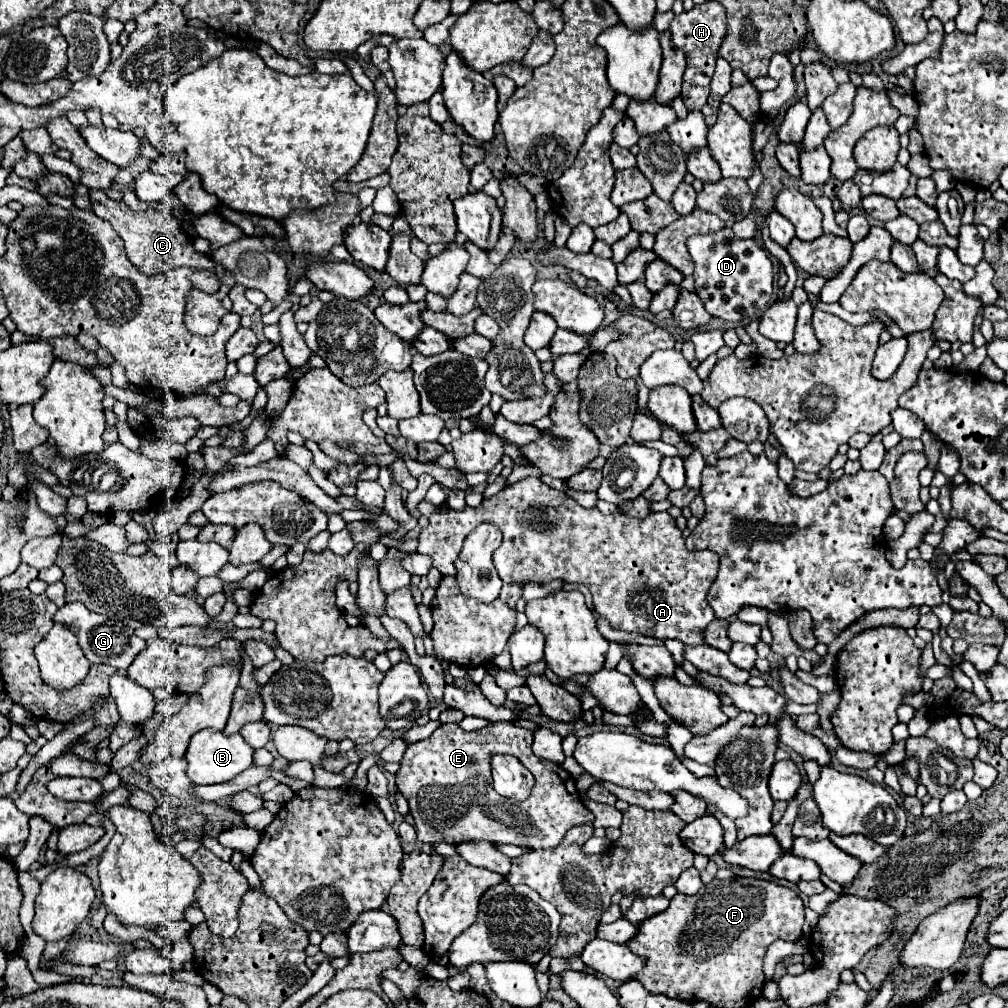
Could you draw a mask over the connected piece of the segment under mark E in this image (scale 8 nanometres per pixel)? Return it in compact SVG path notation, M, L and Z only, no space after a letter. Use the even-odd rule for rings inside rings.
M512 722L488 724L486 728L480 728L476 732L464 732L458 724L442 724L434 730L430 738L410 744L400 762L400 772L396 774L396 788L410 804L410 814L414 818L418 840L428 844L434 842L460 844L468 840L486 840L492 844L514 844L538 850L560 844L568 828L594 822L592 812L588 812L588 808L582 804L574 778L562 766L552 764L548 760L540 760L530 746L532 746L532 732L518 728ZM494 754L512 754L534 774L536 784L528 800L524 802L504 800L500 794L494 792L490 776L490 758Z

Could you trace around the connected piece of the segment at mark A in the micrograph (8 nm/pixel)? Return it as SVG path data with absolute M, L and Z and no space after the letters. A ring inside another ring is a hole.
M526 478L506 486L492 498L484 498L476 508L464 506L464 510L452 510L446 506L442 512L434 512L430 516L430 526L422 528L420 532L418 552L430 556L434 560L434 568L442 576L456 576L454 560L458 558L468 532L472 532L472 528L476 528L480 522L494 522L504 534L504 542L496 550L496 572L502 582L516 582L522 586L528 582L546 584L552 580L584 584L594 596L594 608L610 620L612 628L638 632L660 640L674 638L684 644L704 644L704 628L714 618L714 610L708 606L706 594L718 574L718 556L710 550L690 552L684 544L682 532L676 528L676 522L668 512L654 512L644 520L622 514L606 516L598 508L582 508L576 500L546 486L538 478ZM534 508L540 512L540 516L546 514L546 522L528 520L536 516L532 514Z

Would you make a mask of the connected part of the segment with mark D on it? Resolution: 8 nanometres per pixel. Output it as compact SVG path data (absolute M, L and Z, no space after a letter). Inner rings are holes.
M726 224L720 232L712 232L712 234L700 234L700 236L690 236L690 240L686 242L686 248L692 256L694 262L694 288L696 294L700 296L700 300L704 302L706 310L726 322L752 322L758 320L758 316L768 308L770 298L772 298L772 284L774 284L774 272L772 272L772 262L768 258L768 252L760 246L760 242L756 240L740 240L734 236L732 226Z

